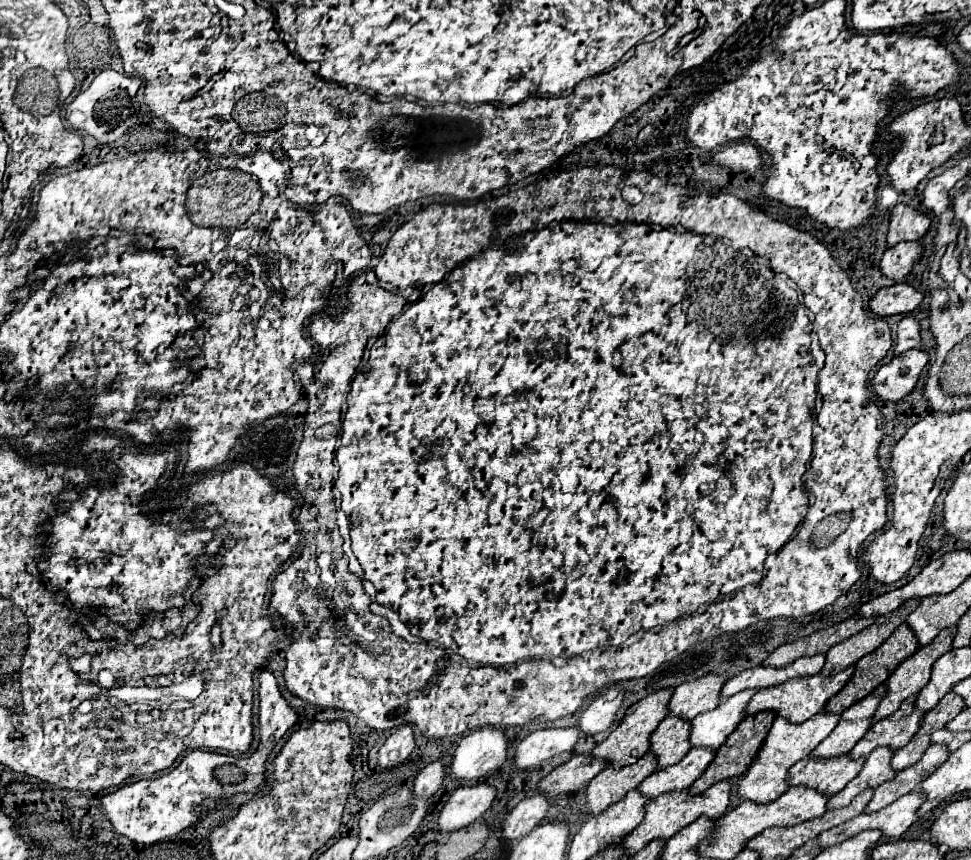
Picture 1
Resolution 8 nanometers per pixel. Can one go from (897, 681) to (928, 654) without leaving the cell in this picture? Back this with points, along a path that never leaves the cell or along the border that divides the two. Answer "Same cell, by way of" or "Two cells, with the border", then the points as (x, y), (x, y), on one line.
Same cell, by way of (911, 666)

